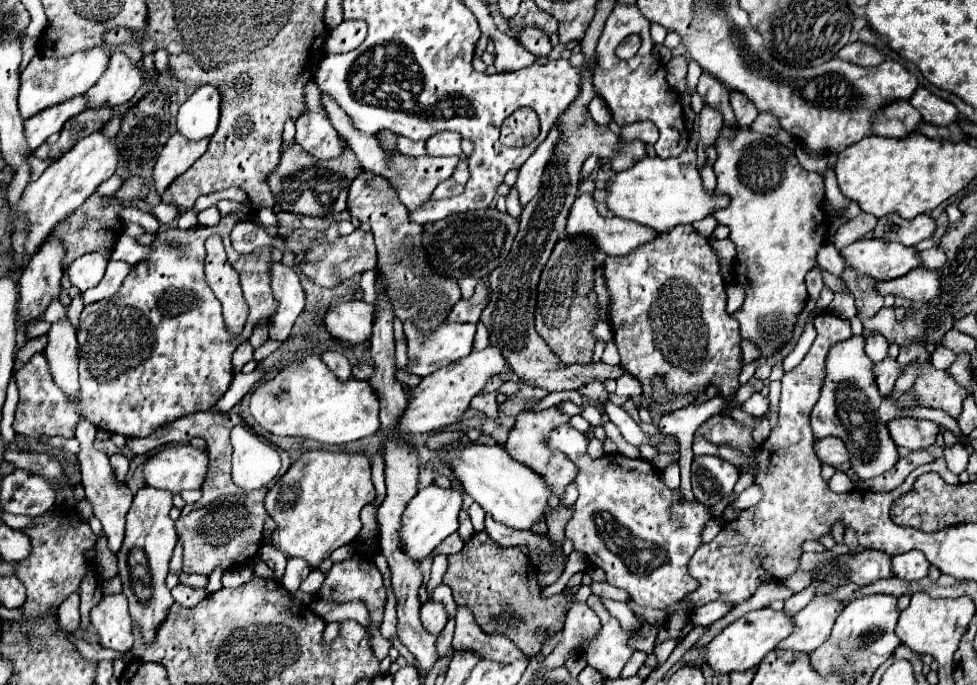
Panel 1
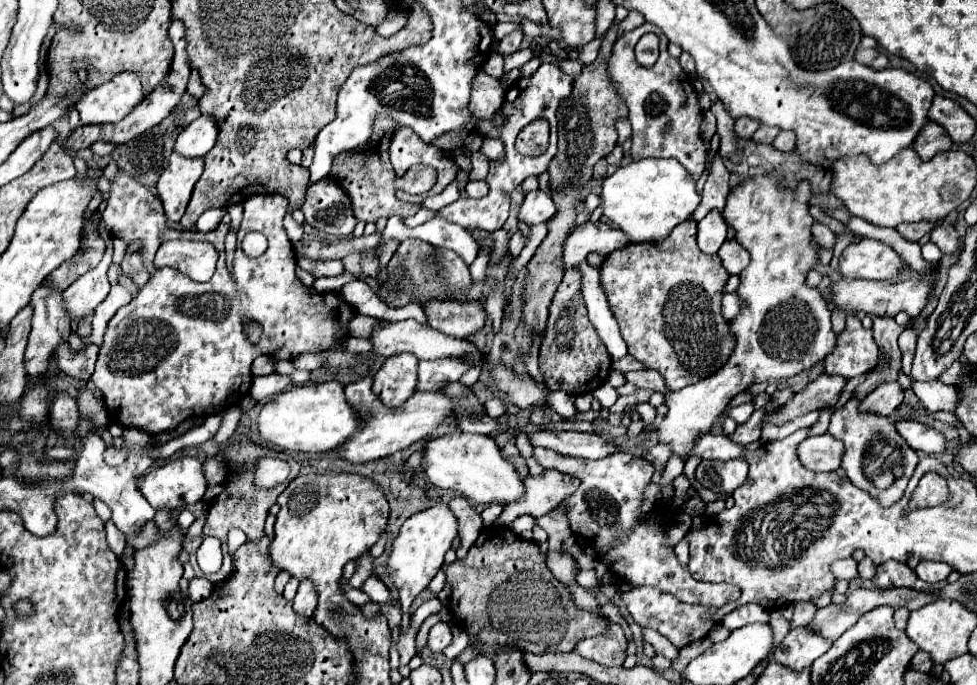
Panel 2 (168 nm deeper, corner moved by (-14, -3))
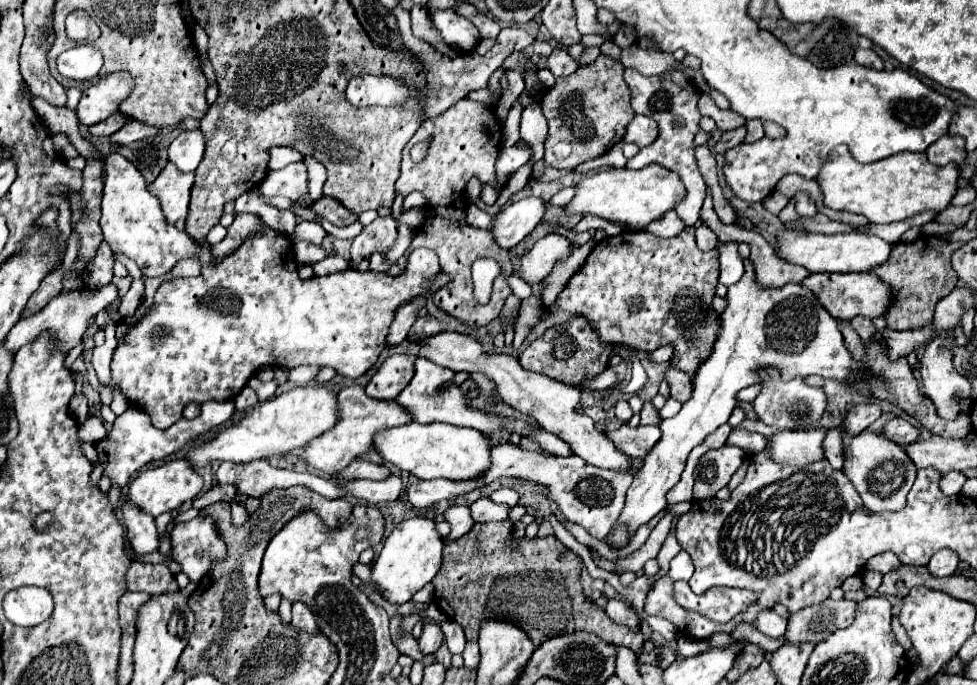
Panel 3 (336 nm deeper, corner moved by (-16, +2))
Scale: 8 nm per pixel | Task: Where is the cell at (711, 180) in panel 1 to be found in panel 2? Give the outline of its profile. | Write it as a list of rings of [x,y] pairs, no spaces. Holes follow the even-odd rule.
[[[718,209],[710,211],[702,221],[698,221],[698,247],[700,251],[714,255],[726,241],[728,223],[722,219]]]

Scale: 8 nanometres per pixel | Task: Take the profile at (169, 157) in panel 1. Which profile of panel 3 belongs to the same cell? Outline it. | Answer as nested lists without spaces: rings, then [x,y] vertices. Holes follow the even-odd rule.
[[[168,162],[160,176],[148,186],[148,192],[160,200],[166,220],[178,230],[184,230],[192,182],[194,174],[180,174],[180,170]]]

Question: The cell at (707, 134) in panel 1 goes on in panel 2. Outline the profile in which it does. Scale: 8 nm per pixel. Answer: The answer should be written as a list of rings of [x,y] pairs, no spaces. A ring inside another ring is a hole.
[[[716,153],[714,159],[712,159],[710,177],[706,179],[706,185],[704,185],[704,191],[702,191],[702,203],[698,205],[698,211],[694,211],[694,221],[700,221],[712,209],[722,211],[728,189],[730,189],[728,179],[730,179],[730,171],[722,163],[720,153]]]

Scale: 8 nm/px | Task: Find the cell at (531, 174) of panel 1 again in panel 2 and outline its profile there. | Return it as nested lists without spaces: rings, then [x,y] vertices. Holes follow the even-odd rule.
[[[536,189],[536,191],[530,191],[520,207],[520,213],[518,213],[518,219],[524,221],[526,225],[532,225],[532,223],[544,223],[548,221],[552,215],[554,215],[556,207],[552,203],[552,197],[542,191],[542,189]]]

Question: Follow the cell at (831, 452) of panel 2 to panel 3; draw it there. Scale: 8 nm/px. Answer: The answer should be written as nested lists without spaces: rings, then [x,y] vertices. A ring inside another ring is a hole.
[[[824,428],[796,430],[796,432],[774,432],[768,438],[768,456],[778,464],[806,466],[824,458],[822,440],[826,436]]]

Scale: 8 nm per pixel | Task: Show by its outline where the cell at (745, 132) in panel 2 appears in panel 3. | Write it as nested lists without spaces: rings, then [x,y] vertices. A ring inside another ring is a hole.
[[[742,126],[742,128],[736,128],[736,130],[730,130],[730,132],[724,132],[724,134],[720,136],[720,140],[714,142],[714,150],[716,150],[718,154],[724,154],[724,152],[728,152],[730,148],[742,144],[742,142],[744,142],[744,136],[746,136],[746,128],[744,128],[744,126]]]

